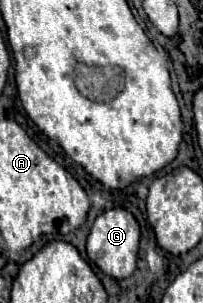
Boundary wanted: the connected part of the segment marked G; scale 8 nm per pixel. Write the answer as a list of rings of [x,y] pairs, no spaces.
[[[110,208],[104,210],[92,224],[92,230],[86,240],[86,252],[88,258],[94,260],[94,264],[108,276],[122,280],[128,278],[136,270],[136,258],[138,258],[138,246],[140,246],[140,226],[132,212],[126,208]]]

